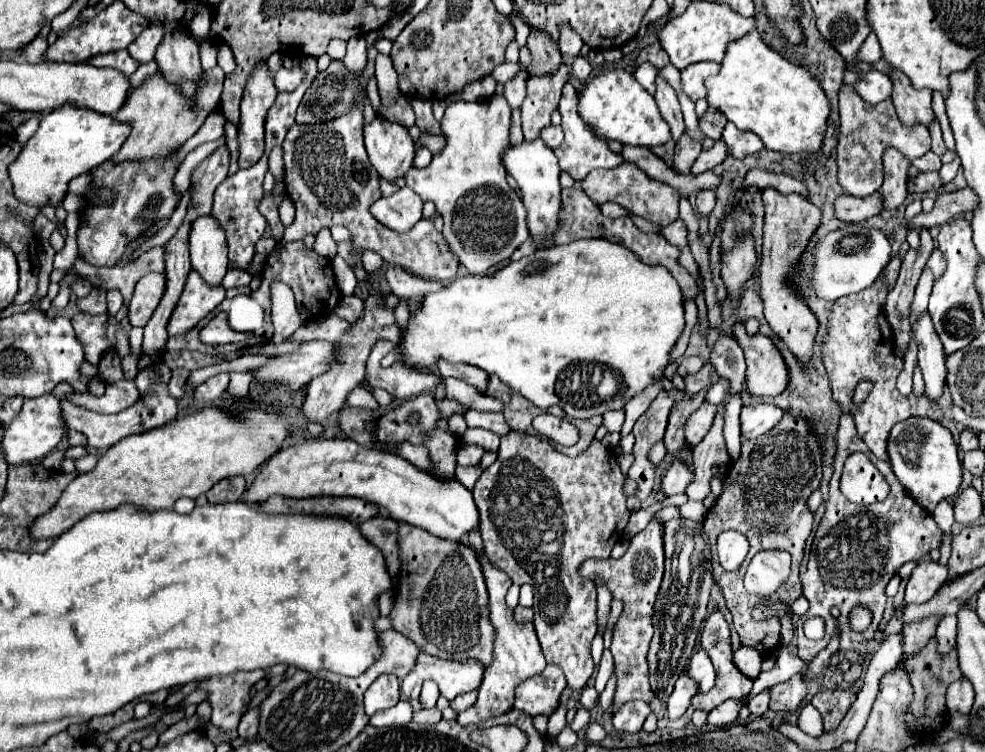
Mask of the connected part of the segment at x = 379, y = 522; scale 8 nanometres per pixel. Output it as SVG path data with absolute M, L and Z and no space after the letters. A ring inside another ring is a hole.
M374 517L358 525L364 539L368 539L372 545L376 545L386 559L386 567L390 575L396 575L400 569L400 557L398 557L398 543L396 543L396 521L394 519L382 519Z

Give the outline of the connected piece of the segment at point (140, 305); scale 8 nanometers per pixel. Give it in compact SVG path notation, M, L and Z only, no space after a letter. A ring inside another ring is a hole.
M148 273L136 283L128 313L128 321L132 327L144 327L148 323L148 319L154 313L154 307L160 303L164 295L164 287L164 273Z

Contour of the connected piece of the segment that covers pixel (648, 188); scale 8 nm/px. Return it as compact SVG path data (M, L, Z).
M622 163L616 169L594 169L594 171L590 171L586 175L586 179L582 181L582 191L588 197L592 197L592 201L596 205L602 205L606 201L614 201L614 203L622 205L624 209L628 209L630 213L640 215L652 223L662 225L662 227L666 227L678 219L678 201L680 201L678 191L666 183L650 179L634 163Z

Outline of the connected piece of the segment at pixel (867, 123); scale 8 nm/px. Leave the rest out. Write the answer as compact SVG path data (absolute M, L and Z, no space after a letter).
M842 85L842 91L840 91L840 133L838 133L838 147L836 147L838 149L838 155L836 155L836 161L838 161L838 183L842 185L842 189L846 193L850 193L850 195L856 195L856 197L864 197L864 195L876 193L882 187L882 181L884 181L882 155L884 155L884 151L888 147L898 149L908 161L912 161L916 157L922 157L924 153L930 151L928 127L918 125L918 123L914 123L912 127L904 127L898 121L890 99L886 99L886 101L882 101L878 105L868 105L864 99L860 99L860 95L854 91L852 85Z

